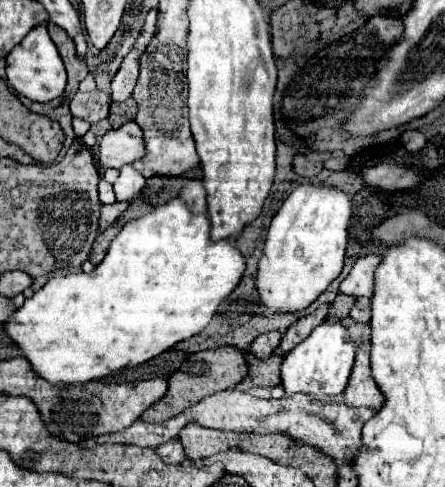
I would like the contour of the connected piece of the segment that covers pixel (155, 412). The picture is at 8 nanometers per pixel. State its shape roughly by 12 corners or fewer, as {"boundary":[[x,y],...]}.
{"boundary":[[235,346],[195,352],[141,418],[169,420],[249,372]]}

